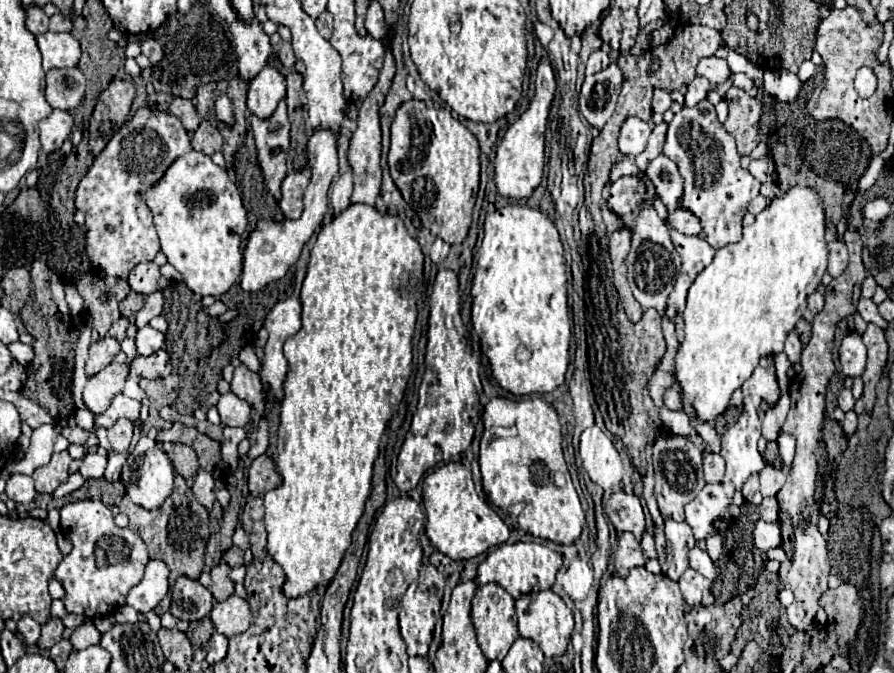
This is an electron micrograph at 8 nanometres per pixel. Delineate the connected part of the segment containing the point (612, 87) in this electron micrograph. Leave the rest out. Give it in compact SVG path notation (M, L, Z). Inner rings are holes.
M614 62L606 70L594 76L586 76L580 90L580 114L586 116L594 128L600 130L614 114L622 82L622 70Z

